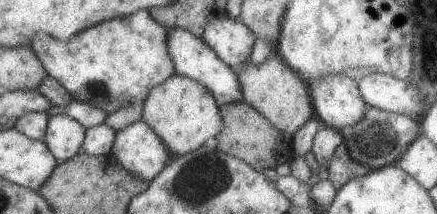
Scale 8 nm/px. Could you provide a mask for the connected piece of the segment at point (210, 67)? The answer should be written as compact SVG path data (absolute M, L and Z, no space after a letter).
M169 28L167 44L177 74L188 76L202 84L211 92L220 108L226 104L243 102L238 72L226 65L202 38L197 38L185 29Z

